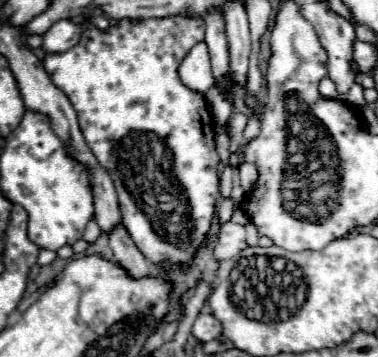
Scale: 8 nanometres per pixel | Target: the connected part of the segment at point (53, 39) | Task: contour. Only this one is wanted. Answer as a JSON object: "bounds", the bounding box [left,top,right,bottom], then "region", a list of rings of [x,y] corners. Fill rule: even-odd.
{"bounds":[44,19,82,53],"region":[[[62,19],[56,21],[46,33],[44,33],[44,51],[46,53],[64,53],[68,49],[72,49],[80,37],[82,37],[82,23],[70,21],[70,19]]]}

